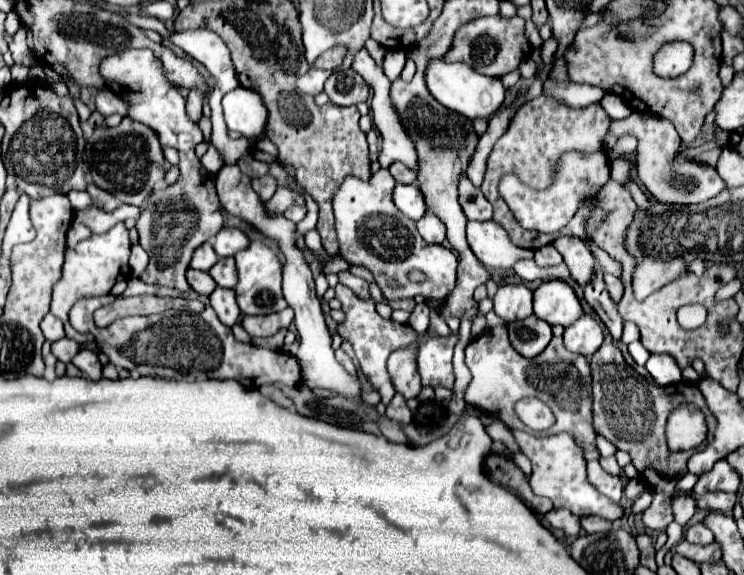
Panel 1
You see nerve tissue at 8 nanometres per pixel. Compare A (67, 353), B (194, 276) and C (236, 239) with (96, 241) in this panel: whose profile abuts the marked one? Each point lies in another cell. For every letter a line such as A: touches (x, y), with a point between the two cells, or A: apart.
A: touches (74, 340)
B: apart
C: apart

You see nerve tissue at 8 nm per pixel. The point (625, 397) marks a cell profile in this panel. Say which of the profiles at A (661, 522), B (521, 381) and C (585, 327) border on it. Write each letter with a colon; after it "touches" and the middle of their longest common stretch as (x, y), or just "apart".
A: touches (663, 494)
B: touches (592, 398)
C: touches (597, 350)

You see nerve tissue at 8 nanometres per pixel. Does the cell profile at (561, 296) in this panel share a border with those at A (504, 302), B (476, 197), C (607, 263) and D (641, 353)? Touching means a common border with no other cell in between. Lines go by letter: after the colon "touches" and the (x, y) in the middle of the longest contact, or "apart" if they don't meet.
A: touches (532, 303)
B: apart
C: apart
D: apart

